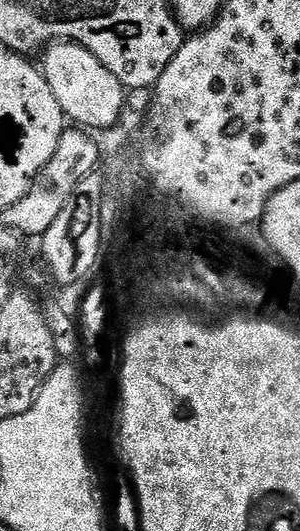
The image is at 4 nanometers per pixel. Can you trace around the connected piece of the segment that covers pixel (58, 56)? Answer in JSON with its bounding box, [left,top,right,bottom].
[39,40,127,132]

